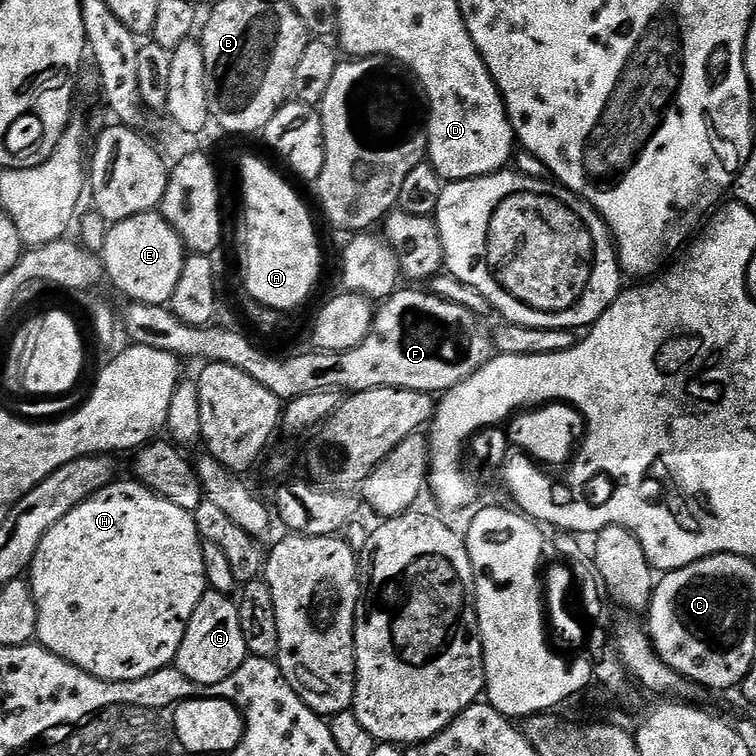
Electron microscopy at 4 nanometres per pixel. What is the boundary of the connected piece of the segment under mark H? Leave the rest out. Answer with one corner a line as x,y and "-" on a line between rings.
117,479
98,489
88,496
80,505
74,506
64,518
58,518
50,530
38,542
38,548
28,565
26,579
32,587
34,602
38,606
36,640
46,650
58,654
66,662
86,670
99,680
141,680
155,672
161,672
175,661
178,646
182,646
182,638
186,634
186,626
198,606
204,593
209,591
206,574
202,566
202,541
196,529
196,517
193,513
182,510
182,506
174,506
166,498
152,492
147,486
135,479

